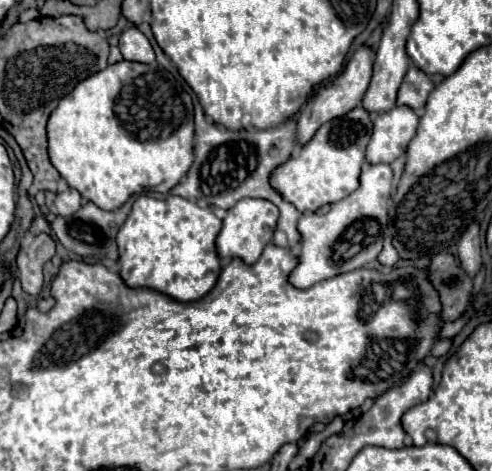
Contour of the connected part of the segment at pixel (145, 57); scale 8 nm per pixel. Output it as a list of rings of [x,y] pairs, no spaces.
[[[128,27],[120,35],[120,53],[126,61],[136,61],[136,63],[154,63],[154,51],[150,41],[144,37],[144,33],[138,27]]]

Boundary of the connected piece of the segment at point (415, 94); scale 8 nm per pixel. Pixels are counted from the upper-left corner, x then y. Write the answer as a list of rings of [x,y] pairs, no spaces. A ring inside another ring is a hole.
[[[410,67],[404,75],[404,81],[398,91],[398,105],[406,105],[410,109],[420,109],[426,105],[430,91],[434,89],[430,77],[422,73],[418,67]]]

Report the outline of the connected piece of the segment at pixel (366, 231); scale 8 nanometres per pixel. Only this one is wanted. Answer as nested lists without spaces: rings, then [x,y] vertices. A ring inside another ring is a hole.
[[[364,165],[362,175],[360,175],[360,187],[350,193],[348,197],[340,199],[338,203],[330,205],[330,211],[324,215],[318,213],[304,213],[298,221],[298,233],[300,233],[300,255],[298,255],[298,263],[294,267],[294,271],[290,273],[290,283],[296,289],[310,289],[314,283],[320,283],[324,279],[330,279],[334,275],[340,273],[348,273],[354,269],[362,269],[366,267],[370,261],[374,261],[378,257],[378,253],[382,251],[382,243],[384,243],[384,231],[388,225],[388,217],[386,217],[386,209],[388,209],[388,197],[390,197],[390,189],[392,189],[392,169],[390,165]]]

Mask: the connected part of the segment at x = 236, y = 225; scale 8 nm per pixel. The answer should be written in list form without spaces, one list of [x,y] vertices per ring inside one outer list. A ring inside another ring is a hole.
[[[240,199],[232,209],[228,209],[226,219],[222,221],[222,231],[216,239],[216,253],[220,259],[238,257],[246,265],[254,265],[264,251],[264,247],[272,241],[278,221],[278,207],[264,199]]]

